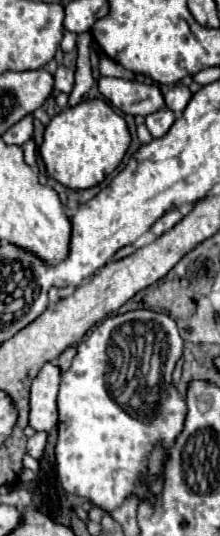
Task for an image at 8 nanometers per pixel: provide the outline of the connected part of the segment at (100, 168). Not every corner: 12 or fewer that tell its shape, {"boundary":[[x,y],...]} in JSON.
{"boundary":[[102,99],[48,123],[48,175],[82,191],[130,147],[126,121]]}

